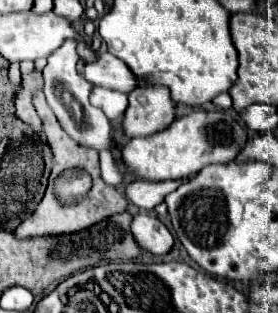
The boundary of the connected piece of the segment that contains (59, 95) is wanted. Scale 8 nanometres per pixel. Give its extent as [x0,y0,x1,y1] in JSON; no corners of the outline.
[43,39,111,151]

